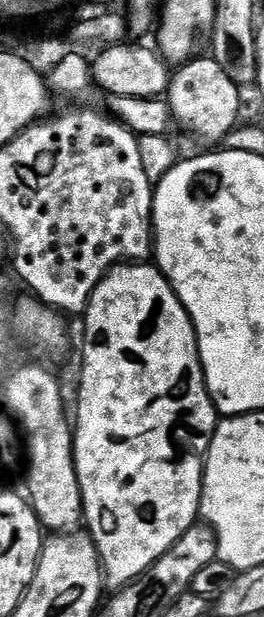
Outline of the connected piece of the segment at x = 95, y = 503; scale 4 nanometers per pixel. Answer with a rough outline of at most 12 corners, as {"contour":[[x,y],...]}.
{"contour":[[125,261],[84,322],[72,456],[105,584],[197,526],[218,412]]}

